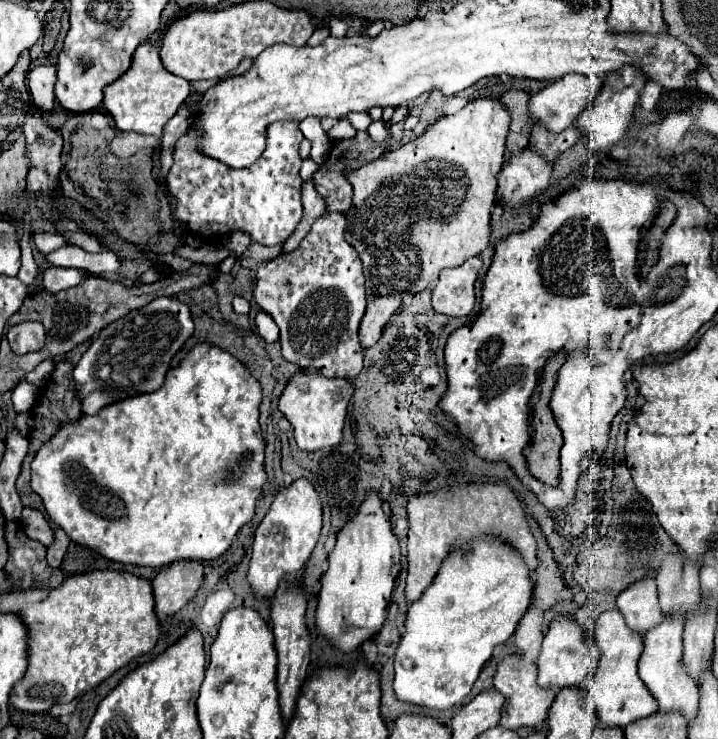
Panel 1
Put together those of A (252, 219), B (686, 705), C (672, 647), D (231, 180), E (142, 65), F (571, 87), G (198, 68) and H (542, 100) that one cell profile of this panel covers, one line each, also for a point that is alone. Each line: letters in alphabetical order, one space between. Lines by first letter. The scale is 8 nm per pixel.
A D
B C
E
F H
G

